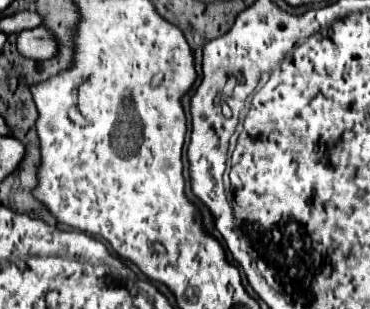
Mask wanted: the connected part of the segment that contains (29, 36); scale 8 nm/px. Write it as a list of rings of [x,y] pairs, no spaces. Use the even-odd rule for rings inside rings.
[[[43,25],[35,29],[25,29],[17,35],[17,51],[29,59],[53,57],[57,51],[55,37],[51,37],[51,33],[43,29]]]

